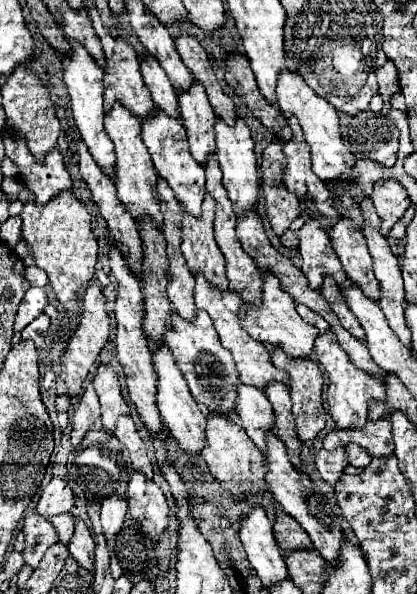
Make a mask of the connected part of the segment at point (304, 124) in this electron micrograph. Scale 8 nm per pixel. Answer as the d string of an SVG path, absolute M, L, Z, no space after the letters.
M281 70L277 78L277 104L281 112L289 110L299 118L299 124L305 132L305 140L311 146L311 162L313 162L313 172L323 180L337 180L337 178L351 178L349 170L355 164L353 154L343 146L341 132L339 132L339 116L337 110L321 98L313 88L309 88L303 80L301 74L291 72L291 70Z

